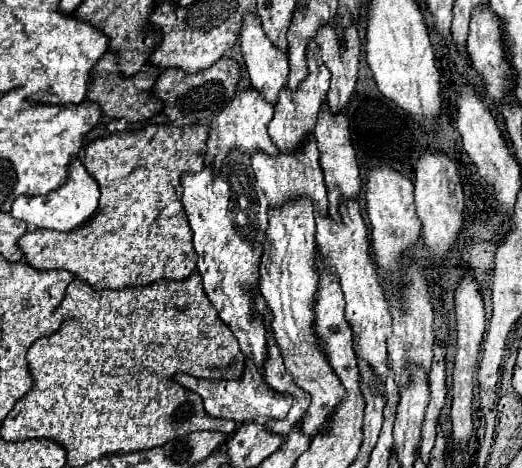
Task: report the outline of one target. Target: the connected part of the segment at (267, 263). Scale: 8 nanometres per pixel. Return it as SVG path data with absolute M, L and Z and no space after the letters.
M301 198L285 204L279 210L269 210L269 228L263 242L259 290L273 314L271 330L275 332L275 340L281 348L287 372L291 372L299 388L311 394L311 406L301 422L301 432L309 438L327 430L329 418L347 396L341 380L331 370L331 364L315 332L315 300L321 280L315 260L317 244L311 202Z

